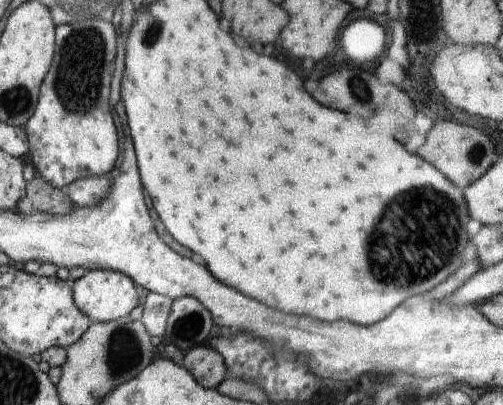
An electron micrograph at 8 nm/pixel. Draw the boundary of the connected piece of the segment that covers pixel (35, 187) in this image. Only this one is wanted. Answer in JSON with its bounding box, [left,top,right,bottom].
[17,174,73,216]

